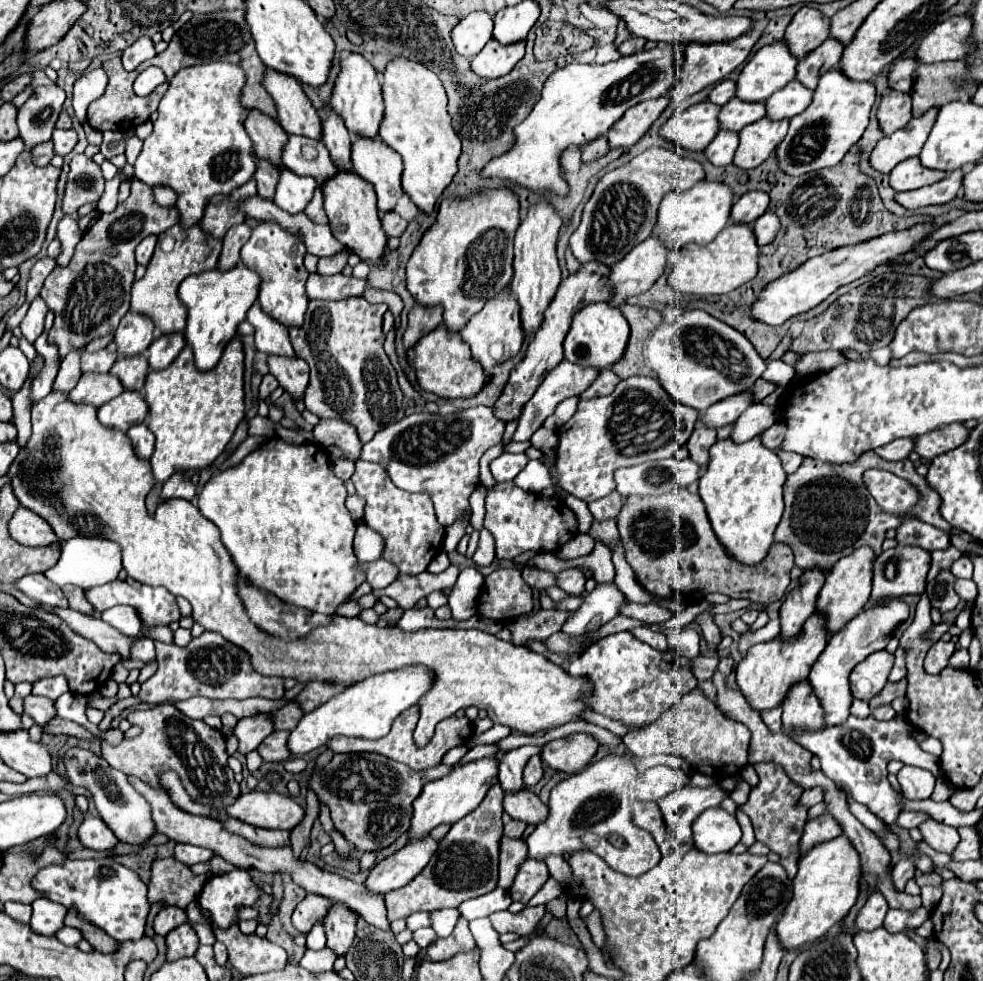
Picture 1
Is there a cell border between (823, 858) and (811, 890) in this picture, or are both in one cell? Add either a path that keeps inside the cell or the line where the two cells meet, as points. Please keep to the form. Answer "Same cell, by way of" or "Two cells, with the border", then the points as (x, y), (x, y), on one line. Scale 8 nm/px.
Same cell, by way of (816, 875)

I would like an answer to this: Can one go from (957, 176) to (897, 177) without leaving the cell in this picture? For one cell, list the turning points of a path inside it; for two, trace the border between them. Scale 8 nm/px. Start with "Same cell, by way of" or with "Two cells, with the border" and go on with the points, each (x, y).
Two cells, with the border (897, 192), (912, 191), (927, 185), (933, 185), (933, 183), (938, 183), (941, 179), (944, 179), (947, 173)

